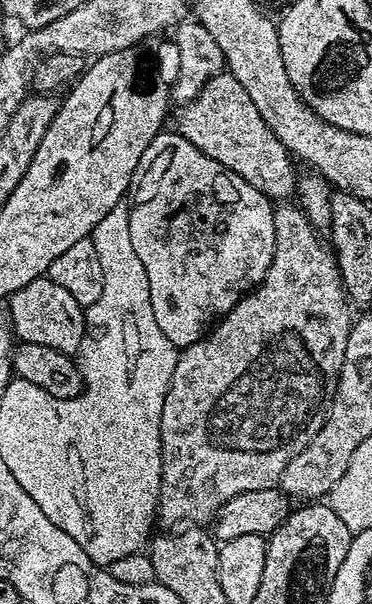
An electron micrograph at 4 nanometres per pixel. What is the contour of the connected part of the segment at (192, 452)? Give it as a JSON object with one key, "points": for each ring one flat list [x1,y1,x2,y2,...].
{"points":[[291,201,280,202,273,213,273,229,275,230,273,261,259,286,253,291,248,291,243,300,227,315,222,316,221,321,216,322,203,338,179,351,179,360,173,369,168,392,165,393,164,409,161,411,159,426,163,450,163,480,159,490,157,515,162,522,164,519,167,523,175,523,180,519,183,525,207,525,215,519,222,506,238,494,275,487,283,478,285,465,289,465,291,458,301,449,305,449,305,445,309,445,309,441,317,437,317,429,323,427,323,414,331,396,335,394,341,365,345,361,345,341,349,341,353,307,347,298,336,256,329,250,326,242,323,244,319,240,320,232,312,227,298,205]]}

